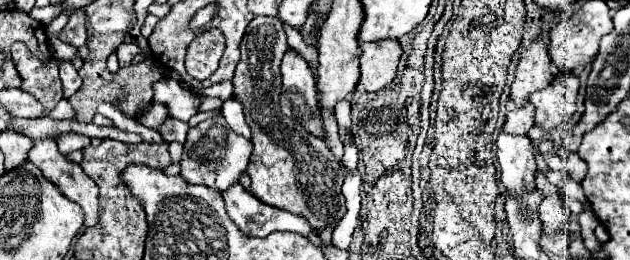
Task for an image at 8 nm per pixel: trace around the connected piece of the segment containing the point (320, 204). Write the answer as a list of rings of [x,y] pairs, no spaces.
[[[256,16],[240,42],[242,58],[236,66],[232,84],[234,98],[242,102],[246,122],[252,128],[254,150],[246,168],[252,180],[250,192],[270,206],[302,214],[314,230],[324,230],[346,214],[344,196],[340,192],[344,176],[324,138],[312,136],[302,124],[286,118],[280,110],[280,60],[286,50],[286,32],[280,18]]]

